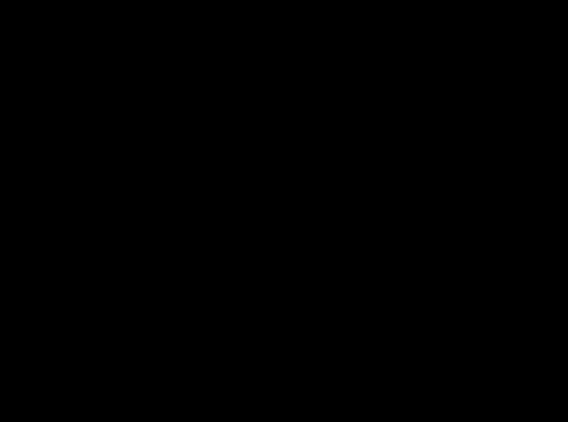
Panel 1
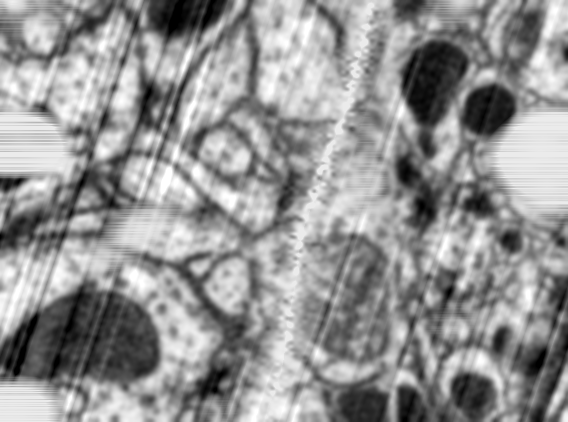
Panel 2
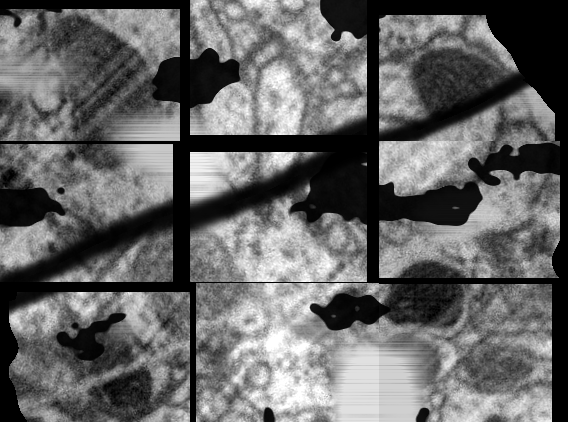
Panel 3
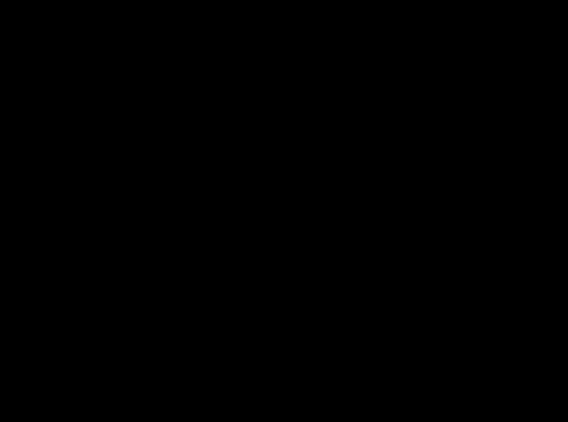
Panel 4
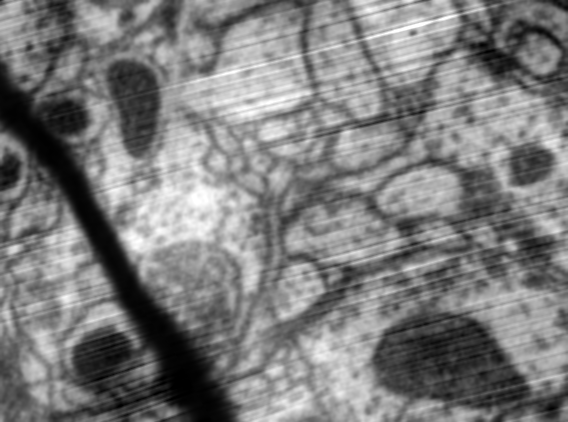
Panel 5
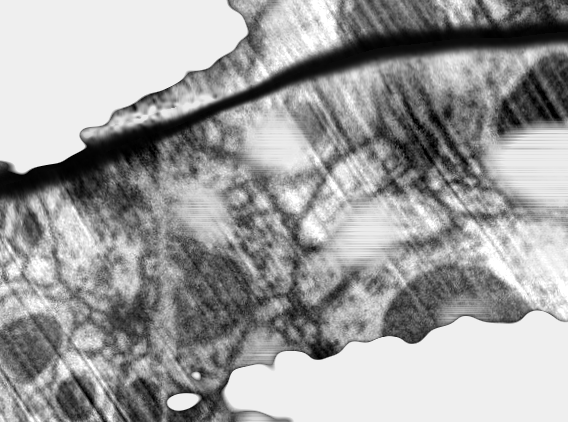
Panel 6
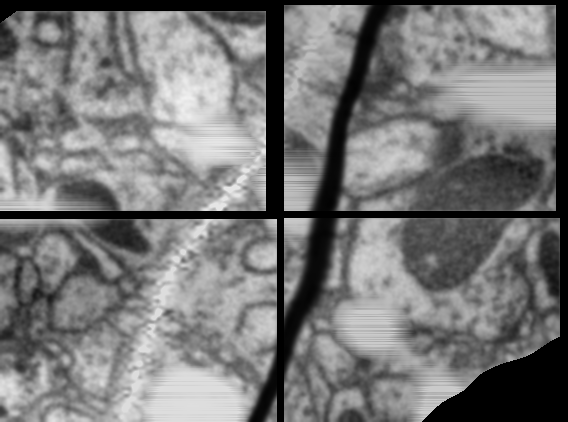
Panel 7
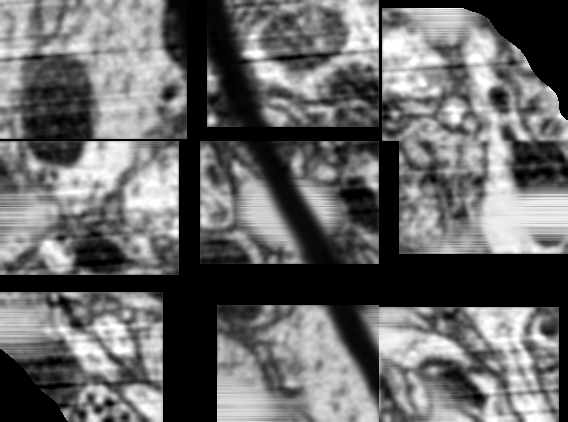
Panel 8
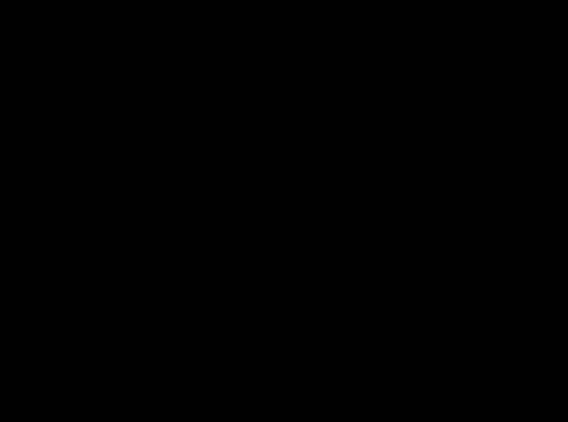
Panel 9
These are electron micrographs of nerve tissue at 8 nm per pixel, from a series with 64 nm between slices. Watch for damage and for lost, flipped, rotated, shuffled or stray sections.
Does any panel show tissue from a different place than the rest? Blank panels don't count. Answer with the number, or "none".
8

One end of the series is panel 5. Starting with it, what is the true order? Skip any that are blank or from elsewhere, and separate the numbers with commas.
5, 2, 3, 6, 7

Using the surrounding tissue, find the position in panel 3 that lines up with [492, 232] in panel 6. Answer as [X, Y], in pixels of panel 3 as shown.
[167, 32]

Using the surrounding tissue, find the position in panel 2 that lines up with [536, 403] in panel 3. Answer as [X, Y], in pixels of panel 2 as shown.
[567, 7]

